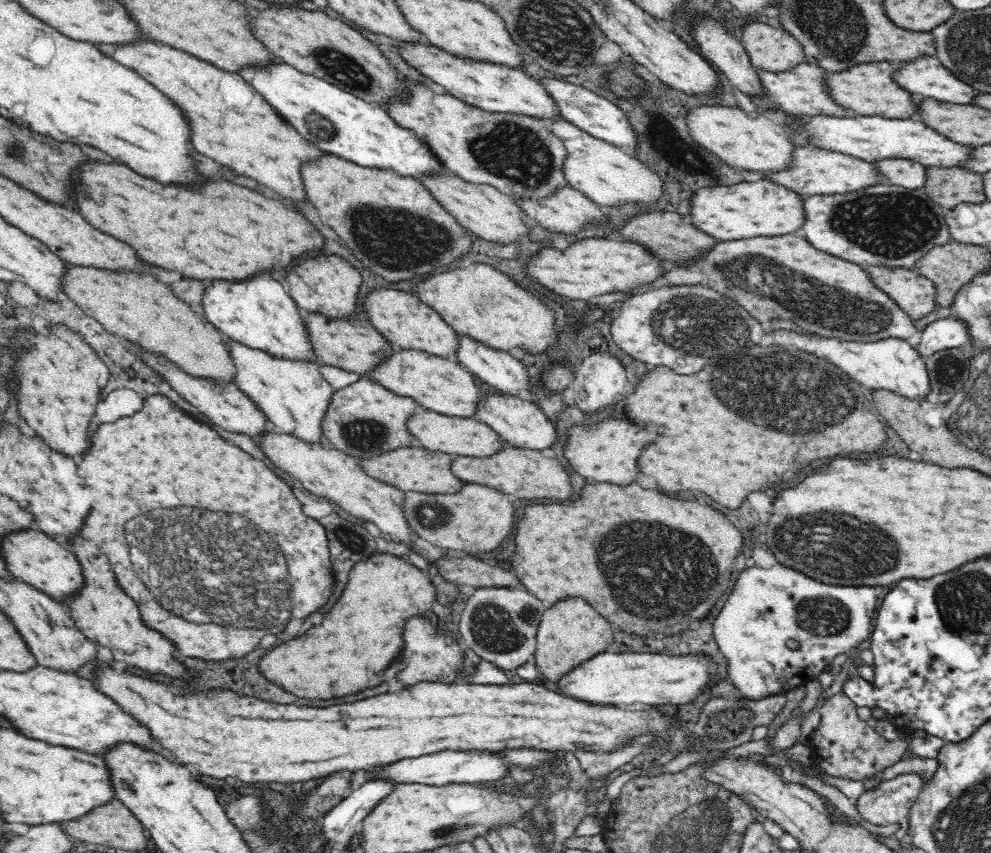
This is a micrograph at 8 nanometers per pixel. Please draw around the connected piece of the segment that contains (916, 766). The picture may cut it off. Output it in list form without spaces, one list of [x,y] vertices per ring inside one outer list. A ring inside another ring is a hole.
[[[900,732],[898,739],[906,739],[906,750],[904,750],[902,758],[900,758],[896,764],[882,771],[879,782],[904,773],[920,775],[922,779],[924,779],[924,782],[933,777],[938,768],[938,761],[933,758],[922,758],[917,754],[913,754],[913,752],[911,752],[911,740],[913,738],[913,732]]]

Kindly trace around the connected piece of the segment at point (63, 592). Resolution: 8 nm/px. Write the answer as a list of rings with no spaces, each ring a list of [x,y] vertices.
[[[38,529],[12,533],[1,542],[1,552],[7,569],[15,578],[39,592],[44,592],[59,603],[63,604],[80,596],[80,592],[86,586],[83,568],[75,553]]]

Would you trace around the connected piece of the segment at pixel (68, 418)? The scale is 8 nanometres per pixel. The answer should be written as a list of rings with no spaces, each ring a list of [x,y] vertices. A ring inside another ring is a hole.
[[[64,325],[53,326],[48,338],[36,332],[23,331],[21,334],[16,344],[30,348],[28,352],[18,354],[14,366],[16,373],[12,374],[12,379],[16,380],[21,416],[52,450],[68,456],[84,454],[84,450],[92,446],[88,428],[96,406],[102,401],[102,388],[109,381],[106,363],[82,339],[82,335]]]

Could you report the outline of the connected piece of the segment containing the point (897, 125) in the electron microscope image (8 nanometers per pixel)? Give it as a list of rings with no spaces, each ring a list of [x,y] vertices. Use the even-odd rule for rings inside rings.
[[[830,116],[801,117],[809,122],[801,135],[789,132],[796,146],[816,146],[861,158],[868,162],[878,162],[887,158],[901,158],[916,161],[927,167],[963,167],[973,155],[973,147],[954,142],[936,132],[918,119],[894,119],[876,116],[856,118],[831,118]],[[811,136],[811,141],[806,140]]]

